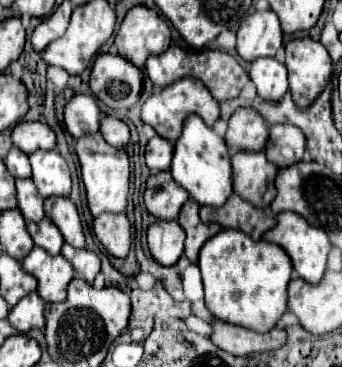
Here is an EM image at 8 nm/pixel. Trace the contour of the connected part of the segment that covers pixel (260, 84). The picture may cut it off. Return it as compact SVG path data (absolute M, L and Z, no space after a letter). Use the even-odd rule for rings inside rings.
M256 58L248 74L264 100L280 100L288 92L286 66L276 58Z

